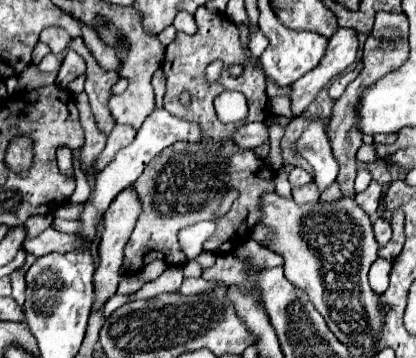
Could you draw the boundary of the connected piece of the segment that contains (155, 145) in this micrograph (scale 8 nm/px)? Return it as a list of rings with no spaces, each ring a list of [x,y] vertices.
[[[156,108],[142,124],[142,128],[138,130],[134,142],[130,146],[126,146],[124,150],[120,150],[116,154],[116,158],[100,172],[96,174],[96,182],[94,182],[94,190],[90,194],[90,198],[84,204],[84,212],[78,216],[80,220],[80,228],[76,230],[76,236],[84,238],[84,242],[92,244],[94,238],[96,238],[96,228],[98,228],[98,222],[102,220],[102,214],[108,210],[112,198],[116,198],[124,188],[132,186],[136,182],[136,178],[144,172],[144,168],[148,166],[148,162],[158,156],[164,148],[168,148],[170,144],[174,142],[200,142],[204,138],[202,130],[198,128],[196,122],[188,122],[188,120],[180,120],[180,118],[174,118],[170,112],[166,112],[164,108]]]

